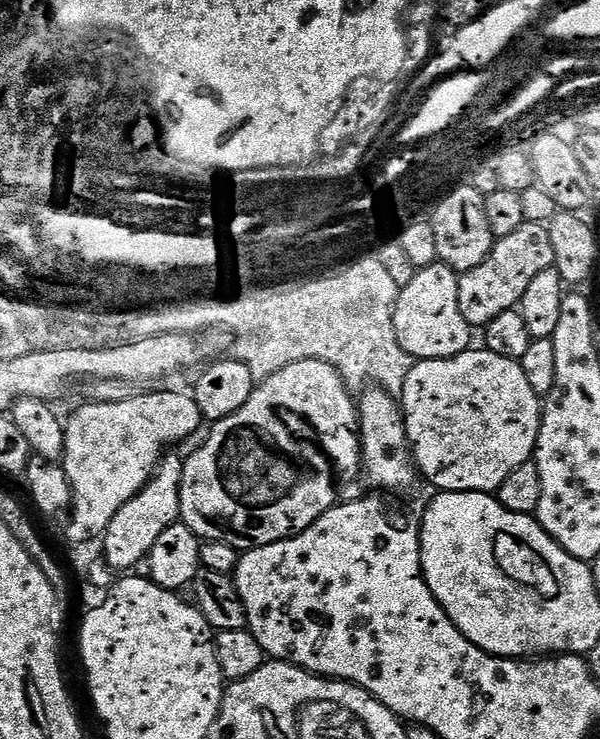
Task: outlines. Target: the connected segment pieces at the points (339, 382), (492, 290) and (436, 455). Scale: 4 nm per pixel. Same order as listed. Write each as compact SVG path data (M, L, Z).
M299 360L282 370L278 370L270 378L259 381L252 389L250 398L242 410L230 414L230 418L222 418L211 425L212 433L208 441L191 457L184 461L184 473L182 474L182 486L180 487L180 520L195 536L210 540L227 538L240 546L259 546L261 544L273 544L287 536L296 536L304 532L316 521L322 518L331 508L336 507L336 483L339 480L352 480L359 477L362 472L362 457L360 455L360 417L358 404L353 393L344 382L344 377L332 364L322 360Z
M525 222L518 226L514 234L493 243L482 266L474 266L474 270L460 276L458 306L462 306L462 318L466 318L473 329L483 329L484 325L498 318L498 314L516 308L522 294L526 294L526 289L530 287L530 278L553 267L555 262L554 246L550 246L550 234L545 225Z
M469 350L458 354L454 358L442 358L441 360L422 360L413 363L410 370L410 378L406 378L406 386L402 393L402 407L404 410L404 425L408 431L410 455L418 469L419 475L424 476L433 484L433 489L441 492L487 492L495 493L497 488L506 482L506 478L518 466L529 463L533 459L536 443L538 442L538 430L540 429L540 413L542 411L542 398L534 394L530 387L530 381L522 370L519 360L502 358L502 354L494 354L487 350Z

